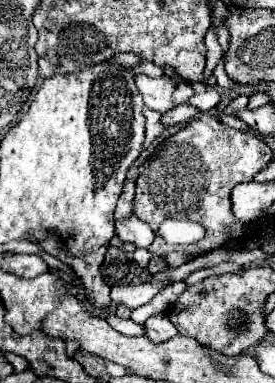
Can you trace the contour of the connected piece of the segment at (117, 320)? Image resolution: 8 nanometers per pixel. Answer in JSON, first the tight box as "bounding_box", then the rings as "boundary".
{"bounding_box":[107,313,145,335],"boundary":[[[109,313],[109,315],[107,315],[107,321],[109,321],[119,333],[125,333],[125,335],[145,335],[145,325],[135,323],[135,321],[131,321],[131,319],[121,319],[121,317],[117,317],[115,313]]]}

